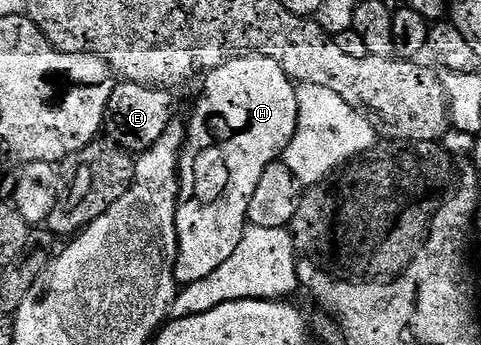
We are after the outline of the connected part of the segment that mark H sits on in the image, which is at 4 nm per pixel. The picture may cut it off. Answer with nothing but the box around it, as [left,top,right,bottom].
[174,53,299,285]

